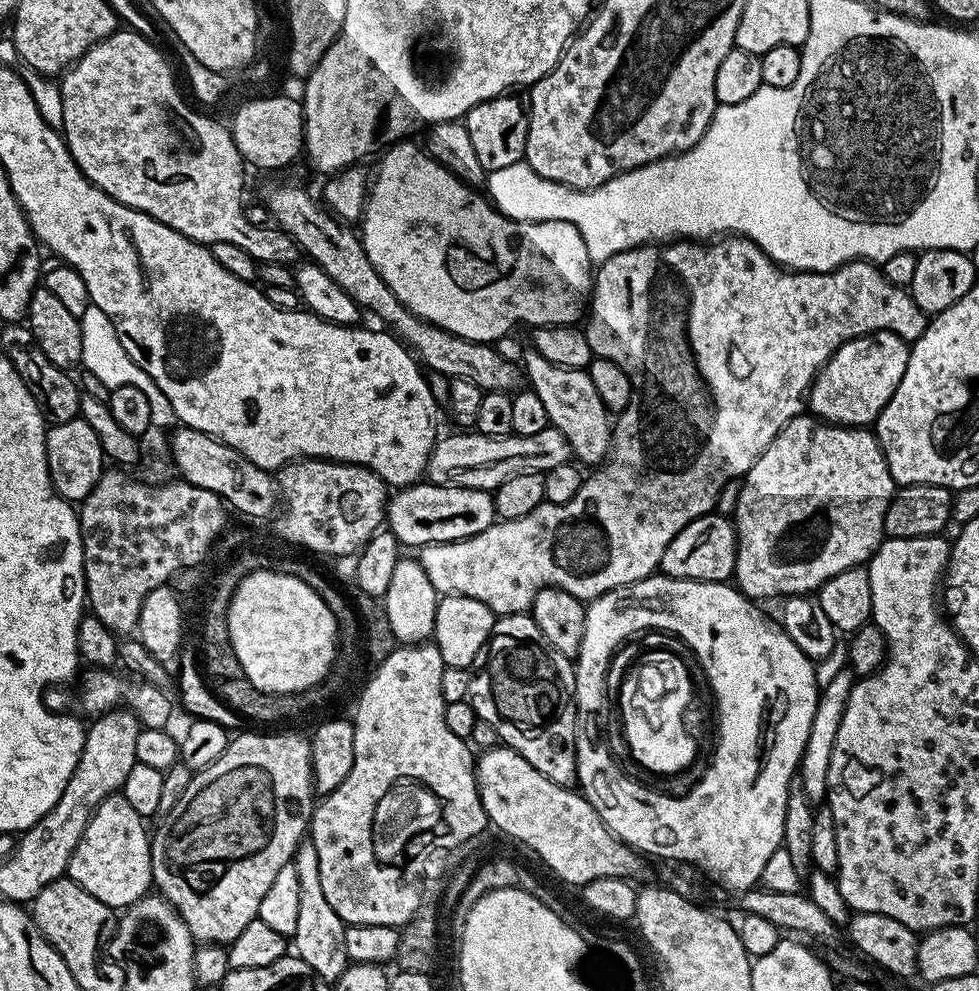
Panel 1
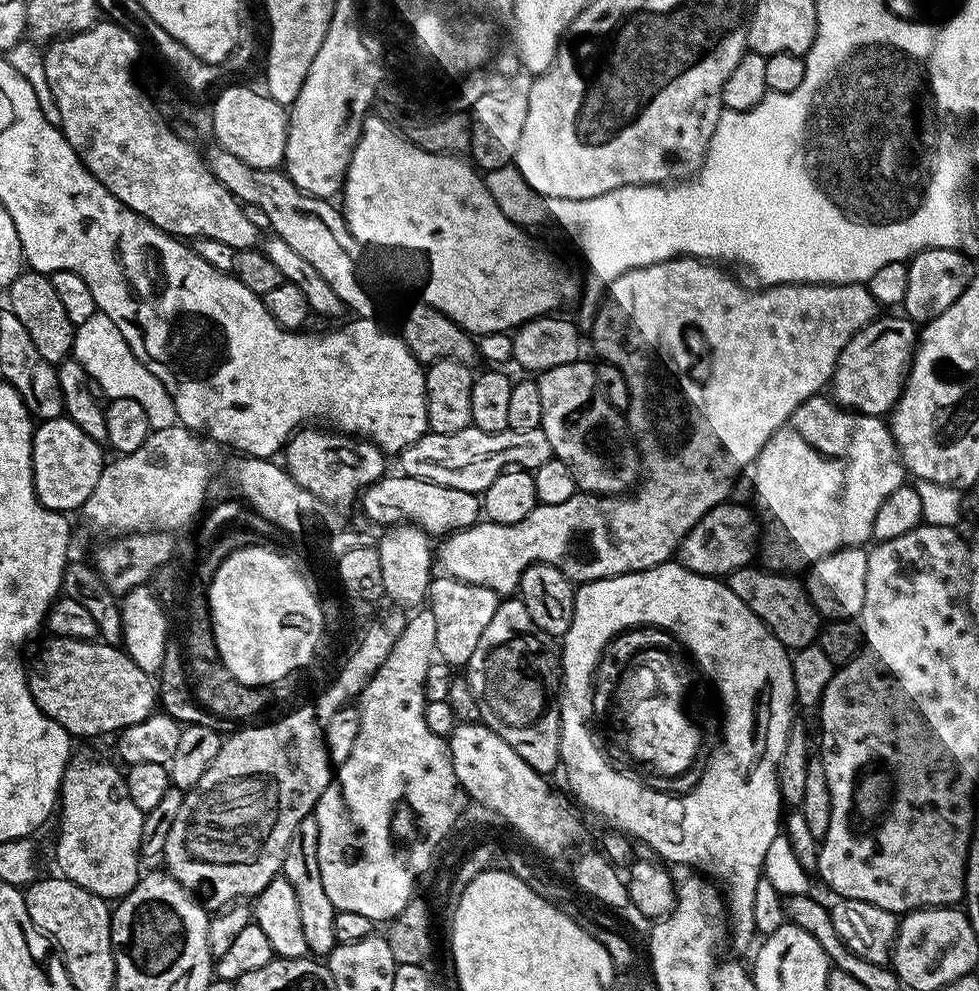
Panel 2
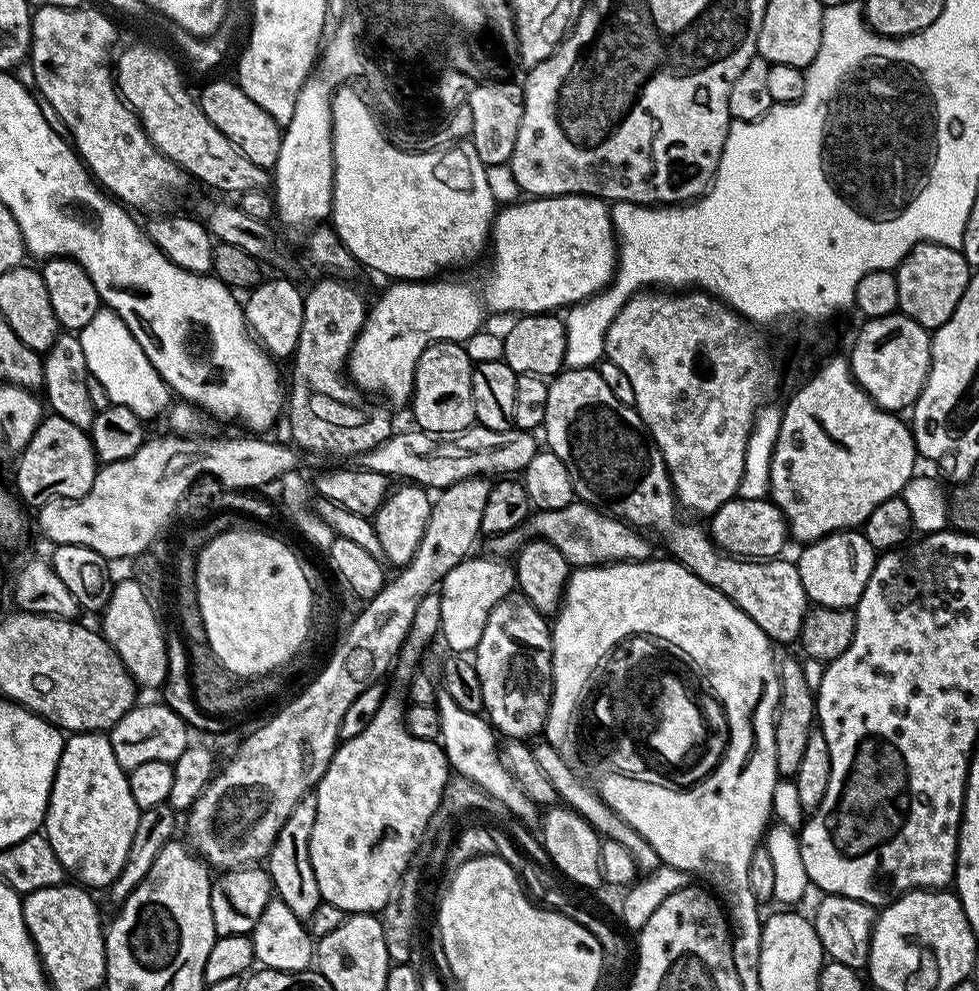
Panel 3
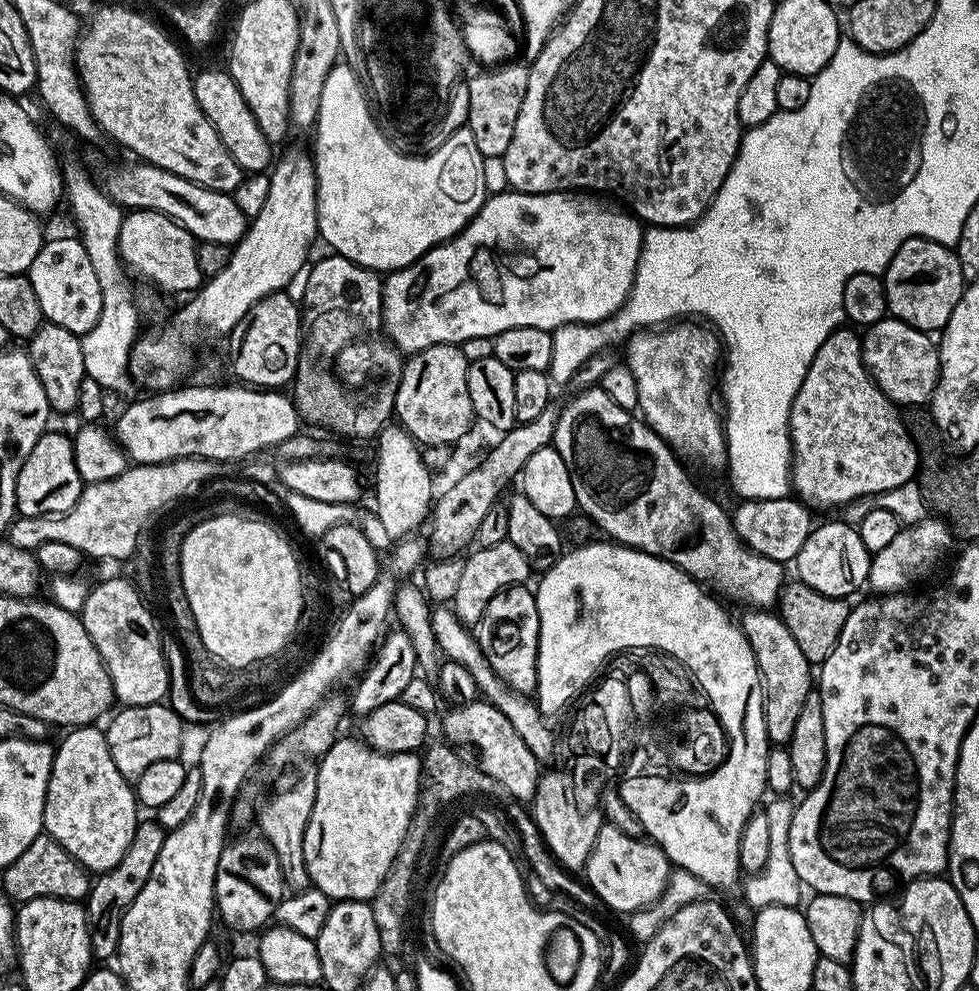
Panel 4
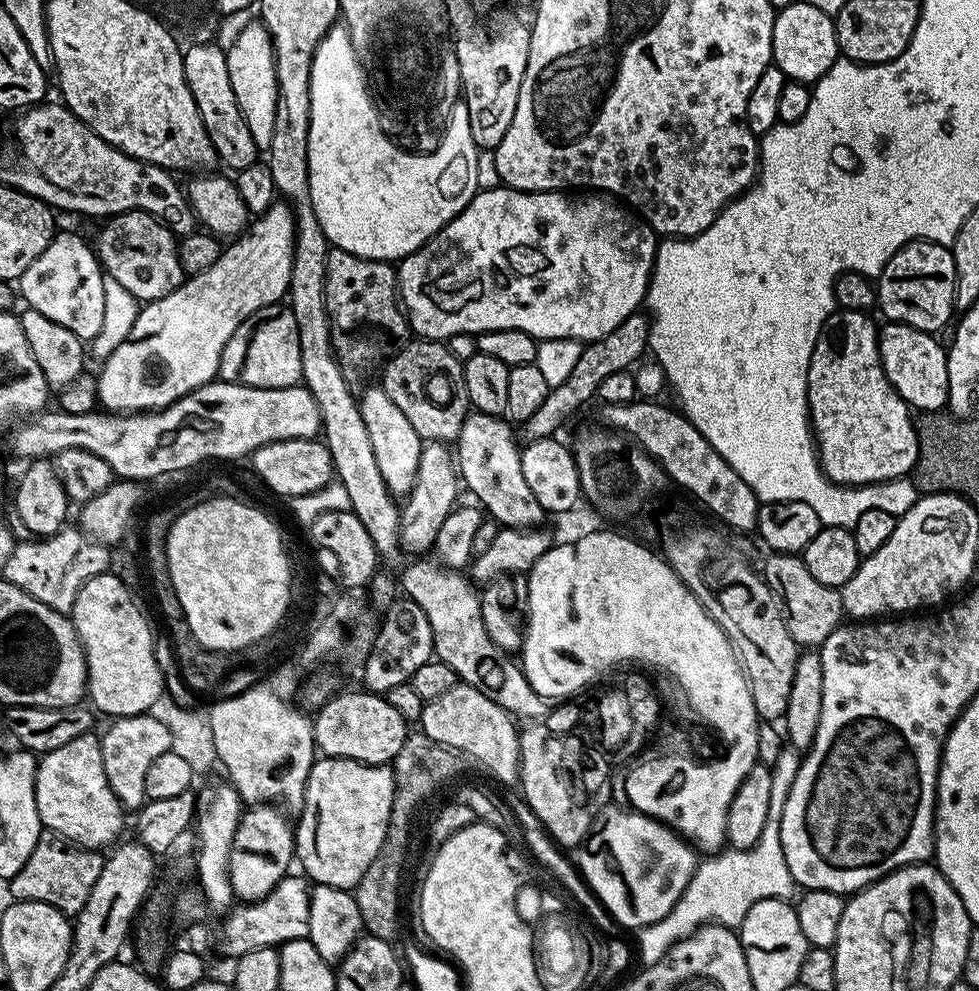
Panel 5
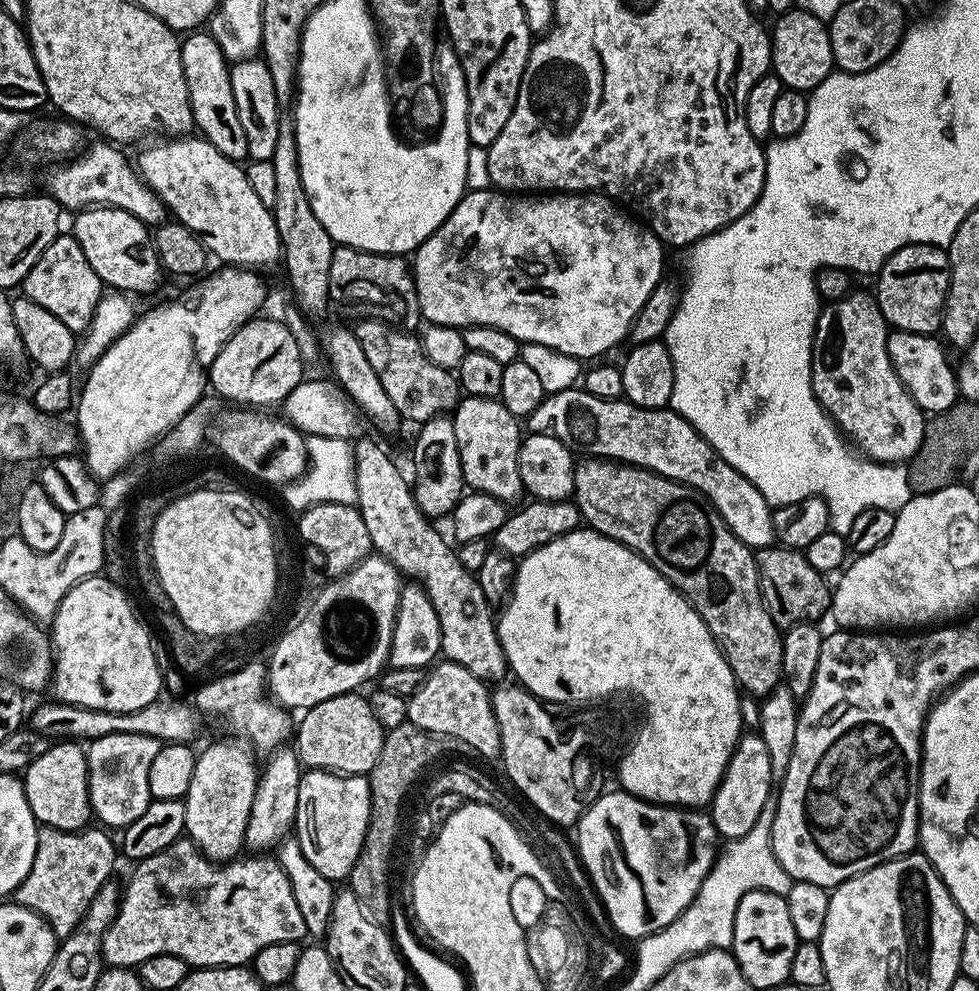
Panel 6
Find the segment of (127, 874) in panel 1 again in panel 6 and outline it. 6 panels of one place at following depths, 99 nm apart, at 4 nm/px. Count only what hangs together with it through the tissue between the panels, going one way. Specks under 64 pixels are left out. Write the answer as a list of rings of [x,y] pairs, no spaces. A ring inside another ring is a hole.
[[[56,742],[42,754],[30,767],[22,773],[26,802],[30,802],[30,810],[34,814],[37,825],[46,828],[57,828],[67,832],[78,832],[93,819],[90,798],[88,797],[88,754],[76,742]]]

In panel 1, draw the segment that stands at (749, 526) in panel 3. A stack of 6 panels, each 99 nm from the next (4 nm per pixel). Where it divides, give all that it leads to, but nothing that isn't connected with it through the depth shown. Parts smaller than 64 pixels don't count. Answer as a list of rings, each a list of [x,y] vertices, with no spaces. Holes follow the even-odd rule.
[[[709,514],[691,520],[686,527],[678,530],[674,538],[670,538],[670,546],[666,546],[660,559],[659,571],[670,578],[679,580],[715,580],[728,582],[733,579],[736,568],[736,525],[724,516]]]

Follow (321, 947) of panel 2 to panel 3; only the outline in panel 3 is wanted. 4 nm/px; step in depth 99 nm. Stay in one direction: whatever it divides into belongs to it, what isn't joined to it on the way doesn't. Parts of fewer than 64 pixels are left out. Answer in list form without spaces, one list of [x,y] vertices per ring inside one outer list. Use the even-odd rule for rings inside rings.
[[[315,799],[300,800],[298,806],[294,806],[290,818],[286,818],[282,830],[278,830],[278,838],[266,861],[266,871],[272,879],[275,895],[305,922],[311,919],[321,904],[318,878],[314,878],[314,866],[310,866],[310,834],[314,830],[314,817],[317,814]]]

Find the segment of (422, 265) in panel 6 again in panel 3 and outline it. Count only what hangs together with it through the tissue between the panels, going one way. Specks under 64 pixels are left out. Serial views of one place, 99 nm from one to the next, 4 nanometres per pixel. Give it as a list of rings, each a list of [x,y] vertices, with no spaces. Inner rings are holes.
[[[541,196],[539,198],[524,198],[514,204],[501,207],[497,211],[492,221],[492,231],[490,233],[490,256],[492,252],[492,265],[485,272],[477,274],[473,280],[444,280],[445,278],[429,278],[423,282],[419,280],[398,280],[389,283],[388,292],[384,292],[373,303],[368,310],[368,317],[364,320],[362,330],[354,342],[352,352],[348,356],[347,375],[351,383],[355,384],[361,392],[372,394],[371,392],[381,392],[387,403],[407,405],[412,398],[412,387],[414,386],[414,370],[418,366],[418,358],[422,350],[428,344],[433,344],[436,340],[454,340],[457,342],[467,341],[475,332],[481,331],[485,327],[484,315],[487,312],[516,312],[512,314],[552,314],[561,308],[567,309],[573,304],[579,304],[595,296],[598,292],[603,292],[612,283],[612,277],[616,275],[616,265],[618,263],[618,241],[616,230],[612,227],[612,214],[609,205],[598,196]]]

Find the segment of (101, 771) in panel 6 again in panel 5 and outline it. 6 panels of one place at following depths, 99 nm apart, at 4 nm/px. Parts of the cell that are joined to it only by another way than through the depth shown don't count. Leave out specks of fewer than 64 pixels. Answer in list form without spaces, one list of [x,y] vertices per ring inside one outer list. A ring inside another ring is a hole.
[[[148,714],[138,716],[122,716],[111,721],[112,724],[100,736],[102,750],[102,766],[106,766],[106,778],[114,790],[114,794],[128,810],[139,810],[146,803],[146,773],[148,767],[162,754],[172,751],[172,738],[166,726]]]

